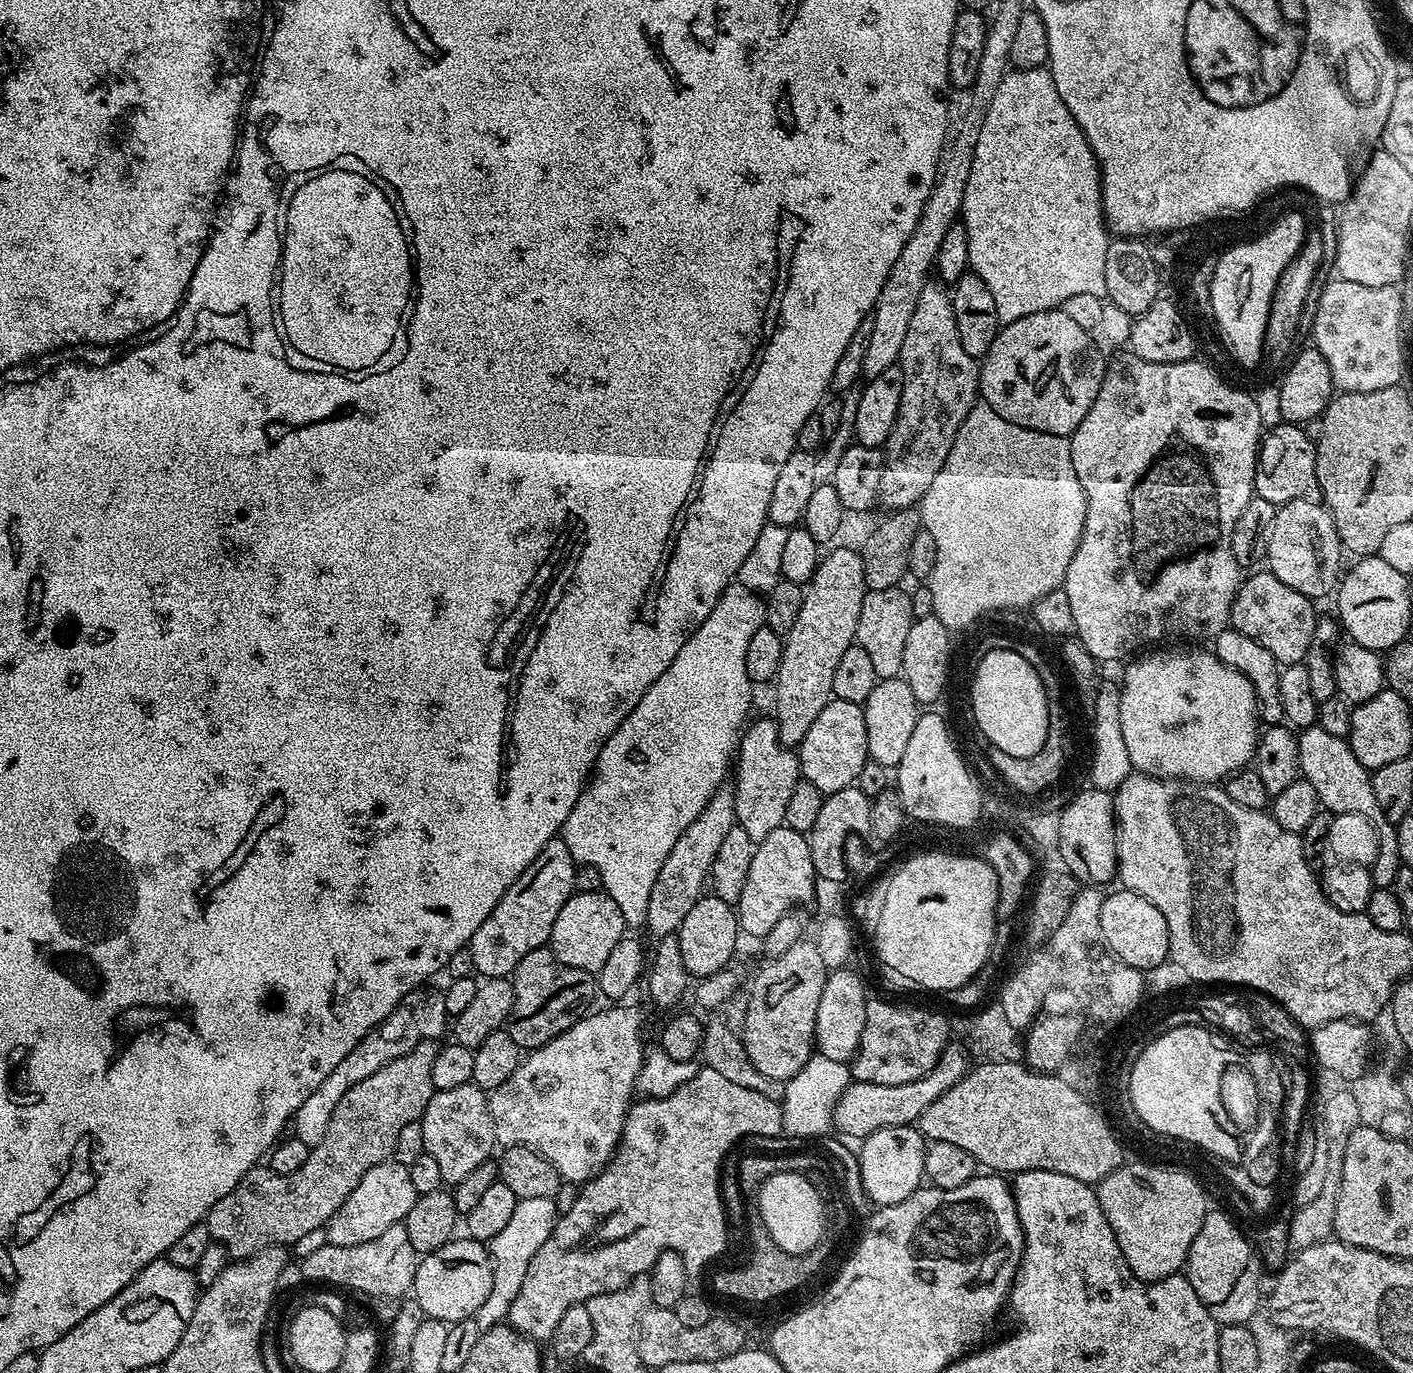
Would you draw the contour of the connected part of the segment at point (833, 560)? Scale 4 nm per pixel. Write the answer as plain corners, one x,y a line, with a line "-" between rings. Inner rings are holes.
835,548
828,550
833,552
823,553
820,564
807,585
802,610
798,610
798,622
794,622
788,635
783,637
782,662
778,666
778,674
774,681
776,687
774,719
778,726
778,738
790,749
795,749
802,742
802,738
806,738
806,730
810,730
814,718
818,718
818,714
822,714
829,700
833,699
834,666
838,666
842,653
854,643
858,630
858,614
862,614
866,589
860,552
852,548

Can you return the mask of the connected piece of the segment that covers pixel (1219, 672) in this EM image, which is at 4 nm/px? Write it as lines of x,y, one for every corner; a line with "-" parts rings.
1154,650
1150,654
1149,660
1144,660
1143,663
1135,665
1134,668
1123,669
1122,674
1124,675
1124,680
1120,684
1120,713
1122,714
1122,742
1126,742
1126,754
1130,754
1130,762
1132,763
1133,769
1137,773
1143,774
1145,776
1159,776
1161,778
1167,778
1169,780
1190,780
1197,784
1211,784
1213,782
1223,781
1225,778
1232,775
1233,772
1239,772
1241,770
1247,769
1249,767
1250,761
1253,759
1256,750
1256,741
1258,739
1258,701
1254,690
1250,686
1250,682
1244,675
1238,670
1234,670
1230,666
1226,666
1213,654
1211,651
1208,652
1160,652
1160,650

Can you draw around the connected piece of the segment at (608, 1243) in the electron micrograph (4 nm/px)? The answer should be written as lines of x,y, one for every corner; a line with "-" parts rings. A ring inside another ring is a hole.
706,1066
696,1071
694,1078
690,1078
690,1082
678,1086
678,1090
674,1090
670,1094
637,1099
629,1107
628,1115
624,1118
624,1135
612,1153
611,1159
591,1177
593,1180
584,1189
581,1187
577,1191
576,1200
570,1206
570,1210
559,1213
550,1238
546,1238
545,1244
538,1249
538,1254
534,1254
534,1258
530,1258
530,1267
526,1270
522,1290
518,1290
518,1298
514,1298
514,1302
506,1310
507,1323
537,1342
543,1342
543,1340
548,1342
551,1341
562,1314
566,1314
566,1310
570,1310
570,1306
587,1304
590,1298
594,1298
598,1294
617,1292
625,1284
631,1284
637,1276
651,1273
654,1262
664,1252
678,1253
684,1265
687,1266
689,1273
692,1274
696,1274
699,1268
706,1267
711,1260
718,1259
728,1248
728,1227
730,1227
728,1214
724,1210
722,1194
720,1193
720,1173
724,1167
726,1157
731,1153
728,1151
743,1136
759,1138
762,1136
778,1136
783,1132
784,1119
782,1118
780,1104
777,1101
766,1098
766,1094
757,1094
754,1090
745,1090
742,1086
736,1085
735,1082
730,1082
723,1074
718,1074
715,1070
710,1070

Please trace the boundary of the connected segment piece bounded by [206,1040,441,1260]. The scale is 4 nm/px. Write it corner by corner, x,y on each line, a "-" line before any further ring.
435,1040
420,1041
408,1053
394,1058
394,1062
386,1062
386,1066
374,1070
370,1078
362,1078
362,1082
351,1086
342,1095
334,1114
330,1114
330,1126
326,1126
322,1142
311,1145
306,1162
300,1169
294,1170
294,1174
278,1174
267,1166
251,1168
240,1179
238,1186
234,1186
226,1198
214,1202
208,1212
206,1223
213,1241
226,1246
232,1260
245,1260
267,1248
293,1246
298,1238
305,1237
310,1230
325,1227
328,1219
340,1209
342,1202
350,1198
350,1190
362,1182
362,1174
389,1159
400,1131
417,1123
423,1116
434,1091
430,1070
434,1070
434,1058
440,1050
441,1045

